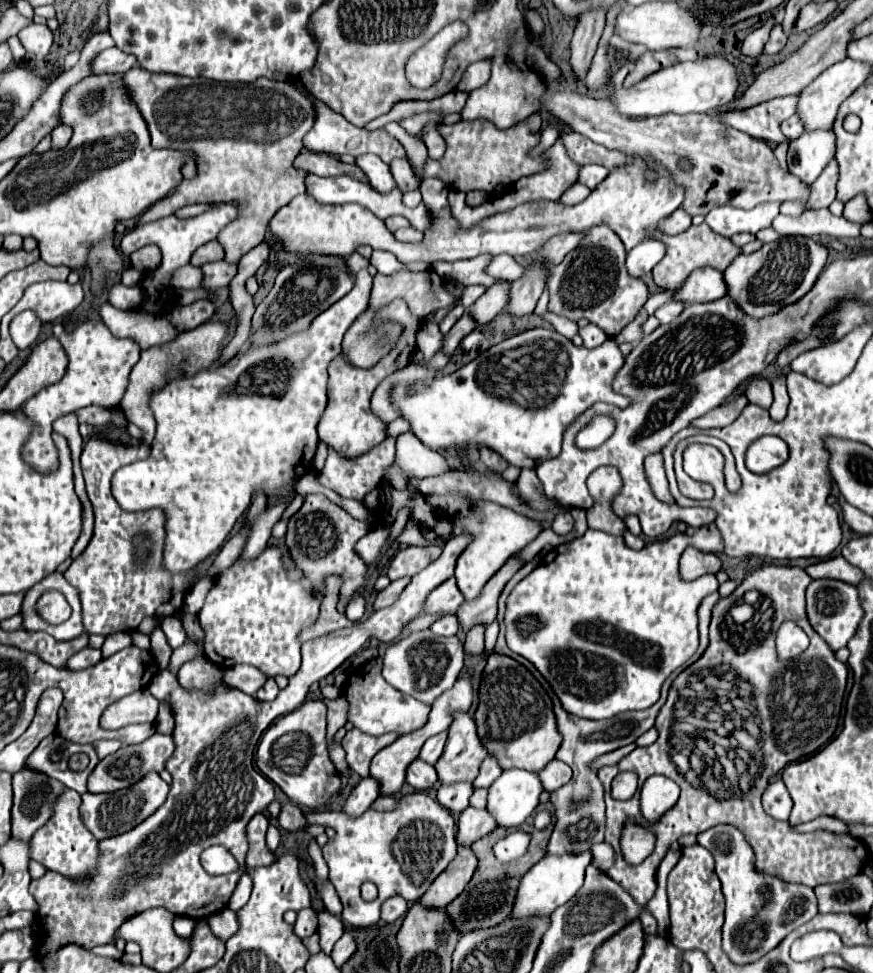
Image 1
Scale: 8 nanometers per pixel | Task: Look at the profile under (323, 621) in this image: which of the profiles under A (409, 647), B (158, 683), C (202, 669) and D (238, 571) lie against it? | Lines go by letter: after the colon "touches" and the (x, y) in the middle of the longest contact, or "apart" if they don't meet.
A: apart
B: touches (327, 633)
C: apart
D: touches (312, 623)

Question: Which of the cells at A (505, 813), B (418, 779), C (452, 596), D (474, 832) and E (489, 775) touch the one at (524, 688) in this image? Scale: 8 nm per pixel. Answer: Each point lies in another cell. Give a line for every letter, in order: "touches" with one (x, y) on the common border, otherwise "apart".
A: touches (521, 769)
B: apart
C: apart
D: apart
E: touches (496, 760)

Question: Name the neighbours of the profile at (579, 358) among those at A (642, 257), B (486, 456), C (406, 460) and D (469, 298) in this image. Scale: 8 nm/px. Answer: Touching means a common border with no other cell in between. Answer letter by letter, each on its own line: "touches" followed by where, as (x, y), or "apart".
A: apart
B: touches (496, 452)
C: touches (423, 442)
D: apart

